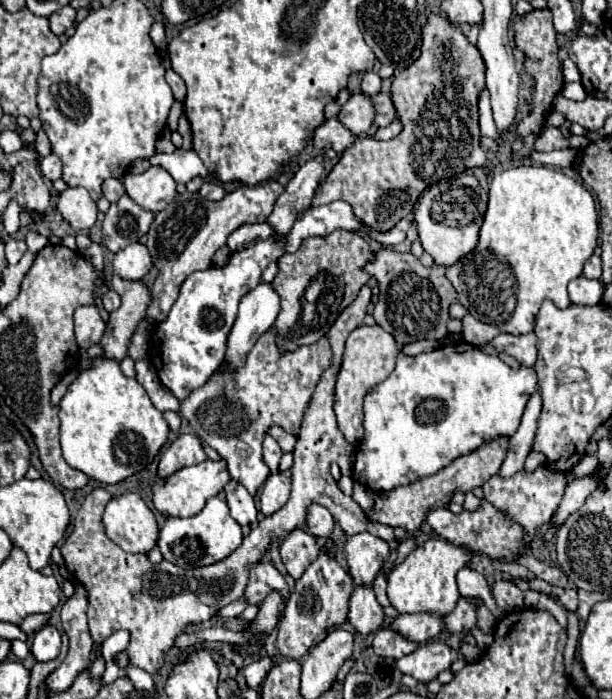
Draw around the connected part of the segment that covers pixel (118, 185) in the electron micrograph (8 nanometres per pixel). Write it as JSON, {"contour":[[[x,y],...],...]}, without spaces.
{"contour":[[[110,178],[108,182],[104,182],[102,192],[104,192],[104,198],[106,198],[108,202],[118,202],[118,198],[126,194],[122,180],[114,180],[114,178]]]}

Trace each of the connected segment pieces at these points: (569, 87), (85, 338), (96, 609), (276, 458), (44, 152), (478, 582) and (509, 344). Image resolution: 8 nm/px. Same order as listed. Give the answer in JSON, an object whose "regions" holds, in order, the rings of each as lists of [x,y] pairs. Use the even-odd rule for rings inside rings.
{"regions":[[[[581,82],[565,83],[560,90],[562,96],[570,98],[570,100],[584,100],[588,94],[584,92],[584,87]]],[[[80,306],[74,312],[74,334],[80,348],[100,342],[106,324],[102,322],[96,306]]],[[[364,286],[358,294],[358,298],[342,310],[342,314],[336,318],[328,332],[328,340],[332,346],[332,362],[320,376],[320,382],[312,394],[312,400],[304,412],[304,422],[298,434],[298,442],[294,446],[294,466],[292,466],[292,494],[286,506],[272,516],[266,516],[260,520],[256,528],[242,540],[242,544],[224,560],[184,570],[180,566],[174,566],[166,560],[160,564],[152,564],[146,554],[128,554],[118,544],[114,544],[102,524],[102,514],[106,504],[112,500],[112,494],[104,488],[92,490],[86,500],[82,502],[76,518],[72,534],[66,538],[62,550],[62,558],[66,562],[66,568],[82,582],[82,586],[88,592],[88,626],[90,632],[96,634],[94,644],[104,642],[118,630],[130,632],[130,644],[124,650],[130,658],[130,662],[152,676],[158,674],[158,670],[164,664],[166,652],[174,646],[176,636],[180,636],[188,624],[200,624],[208,622],[220,608],[228,606],[230,602],[238,600],[248,584],[248,574],[252,566],[256,566],[262,556],[270,550],[272,540],[282,540],[292,530],[304,526],[306,512],[310,504],[322,504],[330,510],[336,524],[346,534],[358,534],[358,532],[370,532],[386,542],[394,540],[394,528],[384,526],[380,522],[372,522],[364,516],[364,510],[354,502],[354,498],[342,494],[336,480],[330,474],[330,464],[336,463],[340,467],[342,476],[352,476],[356,450],[346,442],[344,434],[338,430],[336,416],[332,410],[332,396],[334,396],[334,384],[336,374],[342,364],[344,354],[344,342],[348,334],[358,328],[366,316],[366,306],[370,302],[370,286]]],[[[266,436],[264,438],[264,462],[268,464],[268,468],[270,468],[272,474],[278,472],[280,458],[282,458],[282,450],[280,450],[278,442],[272,436]]],[[[40,130],[36,134],[36,142],[34,142],[34,148],[40,156],[48,156],[52,150],[50,150],[50,142],[48,142],[48,136],[44,134],[44,130]]],[[[464,566],[464,568],[456,574],[456,582],[458,582],[458,590],[460,590],[460,594],[462,594],[464,598],[468,598],[468,596],[478,596],[478,598],[482,598],[482,602],[492,610],[492,614],[494,614],[496,618],[502,618],[504,612],[496,606],[484,574],[476,572],[476,570],[470,568],[470,566]]],[[[528,332],[522,336],[500,334],[490,342],[498,352],[514,356],[522,366],[534,366],[536,362],[536,334]]]]}

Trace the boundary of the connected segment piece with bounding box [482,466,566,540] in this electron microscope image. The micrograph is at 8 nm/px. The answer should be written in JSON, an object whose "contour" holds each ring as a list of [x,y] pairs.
{"contour":[[[546,466],[538,468],[536,472],[518,472],[510,478],[500,478],[498,474],[492,476],[488,482],[484,482],[484,496],[488,502],[492,502],[496,508],[504,510],[514,522],[518,522],[526,530],[526,540],[534,540],[538,528],[544,522],[550,522],[552,514],[556,512],[560,498],[564,496],[566,488],[566,476],[562,472],[550,470]]]}

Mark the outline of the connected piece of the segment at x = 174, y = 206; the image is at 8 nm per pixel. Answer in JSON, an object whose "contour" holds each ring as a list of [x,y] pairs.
{"contour":[[[270,180],[268,184],[260,186],[240,186],[232,194],[224,196],[218,202],[208,202],[200,198],[198,194],[178,194],[174,202],[168,204],[168,210],[162,210],[156,214],[148,234],[146,234],[146,246],[152,254],[154,266],[158,268],[158,276],[152,284],[152,304],[148,308],[146,320],[152,328],[156,328],[160,322],[166,320],[168,312],[172,310],[182,282],[196,270],[206,270],[212,266],[212,256],[218,248],[222,248],[228,240],[228,236],[244,226],[244,224],[256,224],[264,222],[268,214],[274,208],[276,198],[284,192],[284,186],[276,180]]]}

